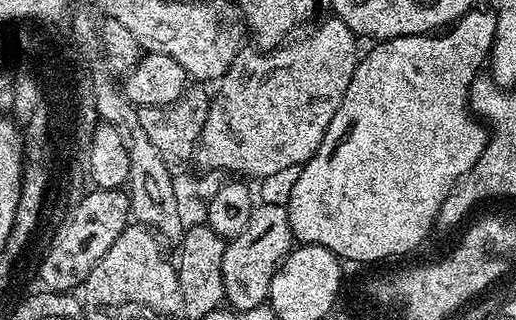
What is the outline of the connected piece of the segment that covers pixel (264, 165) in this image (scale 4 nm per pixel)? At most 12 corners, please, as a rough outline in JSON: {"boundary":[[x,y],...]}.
{"boundary":[[342,20],[239,51],[196,160],[242,178],[313,158],[352,82]]}

